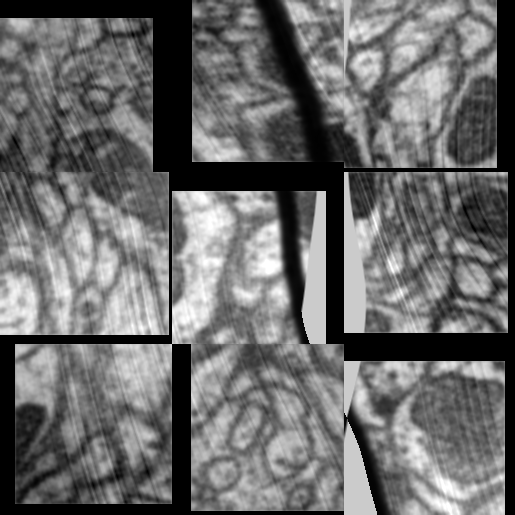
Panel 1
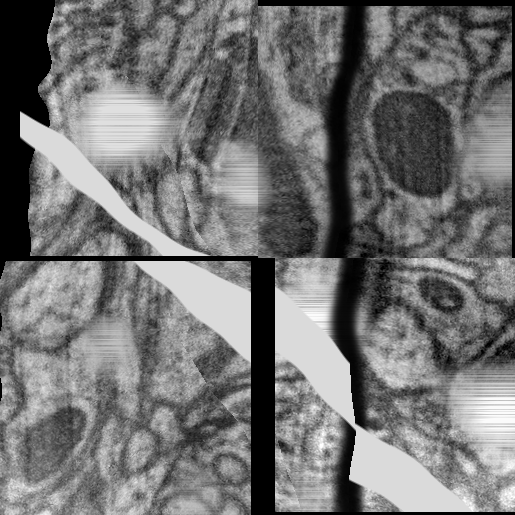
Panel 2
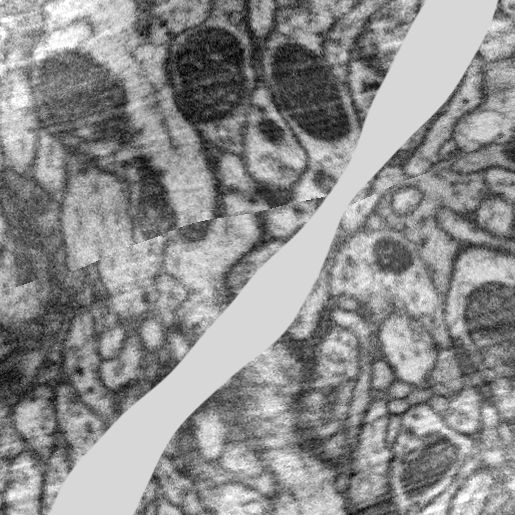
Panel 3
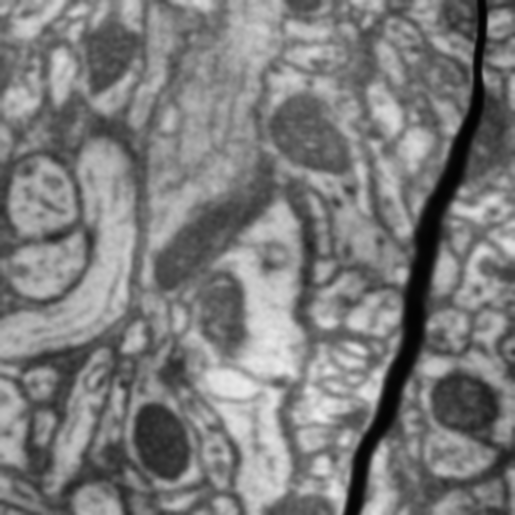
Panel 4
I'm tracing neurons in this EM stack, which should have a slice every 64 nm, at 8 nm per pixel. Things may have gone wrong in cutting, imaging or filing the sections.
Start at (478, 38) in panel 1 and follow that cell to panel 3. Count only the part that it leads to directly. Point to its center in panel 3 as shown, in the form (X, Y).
(499, 38)

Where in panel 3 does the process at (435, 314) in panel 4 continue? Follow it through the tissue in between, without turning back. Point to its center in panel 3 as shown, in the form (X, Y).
(496, 215)

